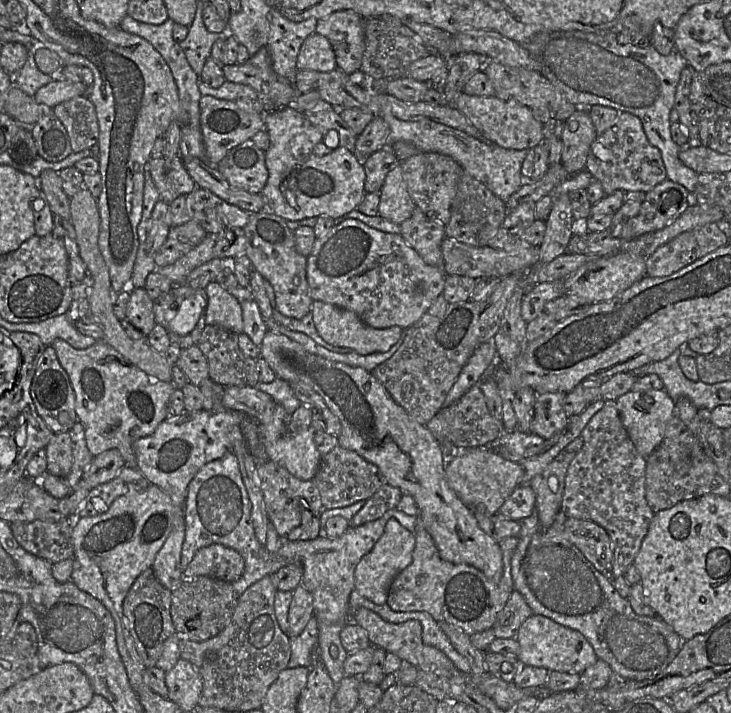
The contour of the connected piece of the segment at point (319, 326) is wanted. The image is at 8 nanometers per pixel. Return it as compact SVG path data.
M315 300L312 302L311 314L318 335L328 344L349 348L352 351L367 355L375 352L387 352L404 331L399 326L389 328L373 328L364 323L353 311Z

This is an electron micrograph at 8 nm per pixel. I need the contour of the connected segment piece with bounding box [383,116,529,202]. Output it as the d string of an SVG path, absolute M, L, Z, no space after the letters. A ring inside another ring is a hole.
M384 116L390 127L385 147L392 148L397 141L412 142L422 152L436 152L455 160L464 171L482 182L497 197L506 202L523 184L521 165L529 149L506 149L487 140L477 139L469 134L446 126L428 117L404 121L393 116Z

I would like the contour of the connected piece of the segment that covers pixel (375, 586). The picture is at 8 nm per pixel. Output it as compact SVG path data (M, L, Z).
M390 519L373 548L358 561L354 571L355 590L375 604L384 604L393 579L413 560L416 539L413 532Z

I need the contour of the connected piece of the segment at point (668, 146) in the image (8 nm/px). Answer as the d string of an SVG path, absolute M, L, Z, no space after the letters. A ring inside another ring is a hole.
M547 31L534 36L523 45L534 58L539 71L569 101L577 107L601 105L611 107L620 113L628 112L637 116L649 142L659 149L669 180L684 186L690 194L694 194L698 173L685 166L679 159L681 146L675 143L670 131L670 112L674 106L676 88L681 72L688 66L687 60L674 47L667 56L659 54L650 44L646 47L621 45L617 42L617 34L595 34L583 31Z

